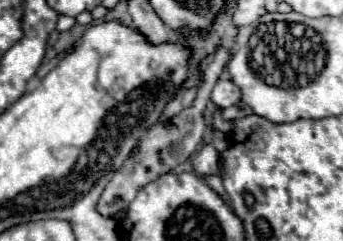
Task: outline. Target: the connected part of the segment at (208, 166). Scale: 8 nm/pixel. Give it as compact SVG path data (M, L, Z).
M205 145L193 159L193 167L195 173L217 173L217 159L219 159L219 151L213 145Z

